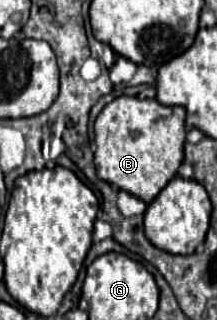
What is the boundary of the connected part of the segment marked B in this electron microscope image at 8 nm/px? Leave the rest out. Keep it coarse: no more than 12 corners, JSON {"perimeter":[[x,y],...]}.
{"perimeter":[[118,96],[94,124],[98,176],[150,204],[176,176],[182,106]]}

